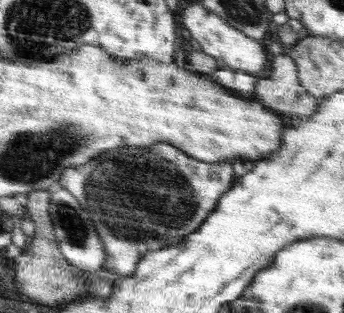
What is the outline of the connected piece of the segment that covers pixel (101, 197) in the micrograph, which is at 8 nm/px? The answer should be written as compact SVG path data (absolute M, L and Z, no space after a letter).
M159 142L149 147L127 146L105 151L85 165L66 170L57 187L71 192L93 220L97 234L105 244L107 259L103 269L125 277L135 271L143 255L177 245L186 235L201 227L207 216L215 211L219 198L233 187L236 179L229 162L202 162L169 143Z

